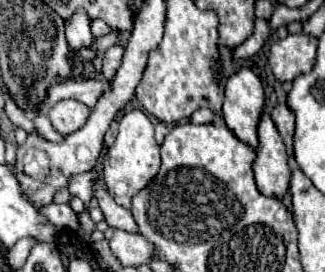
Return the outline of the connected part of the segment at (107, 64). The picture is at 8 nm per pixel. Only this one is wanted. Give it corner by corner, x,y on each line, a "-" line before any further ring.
113,45
105,57
103,57
103,75
105,79
113,79
113,75
117,73
119,65
121,65
121,57
123,57
123,47
119,45

